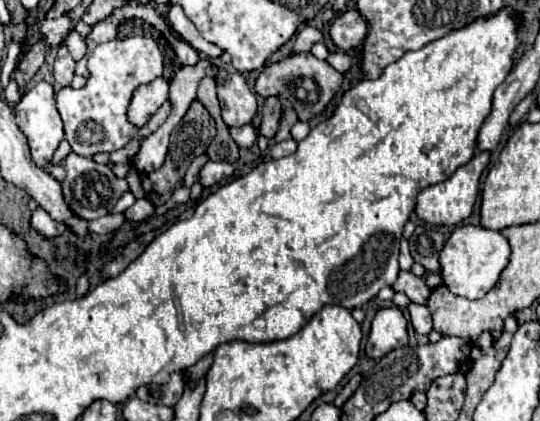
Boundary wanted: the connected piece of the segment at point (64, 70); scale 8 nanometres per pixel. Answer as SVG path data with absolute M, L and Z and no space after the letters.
M62 44L62 48L58 48L58 56L56 56L56 62L54 62L54 78L60 86L70 86L72 82L72 76L74 76L75 61L72 60L72 56L68 54L66 46Z

